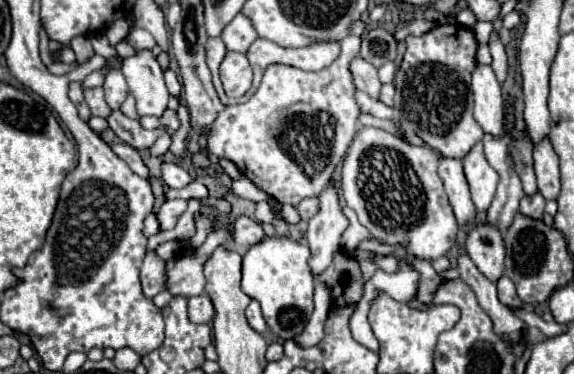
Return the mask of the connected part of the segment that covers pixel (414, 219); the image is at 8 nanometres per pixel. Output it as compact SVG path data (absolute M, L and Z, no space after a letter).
M363 126L357 132L343 162L341 192L375 240L401 242L413 256L425 260L445 256L453 246L459 224L437 176L437 158L439 154L429 146L407 144L385 130Z

